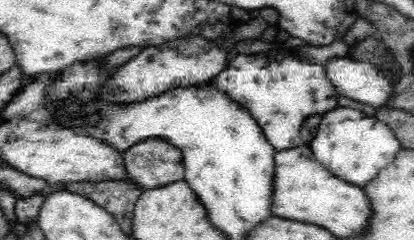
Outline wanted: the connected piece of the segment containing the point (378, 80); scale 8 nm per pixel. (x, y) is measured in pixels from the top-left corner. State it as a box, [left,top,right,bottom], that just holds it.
[325,57,395,109]

